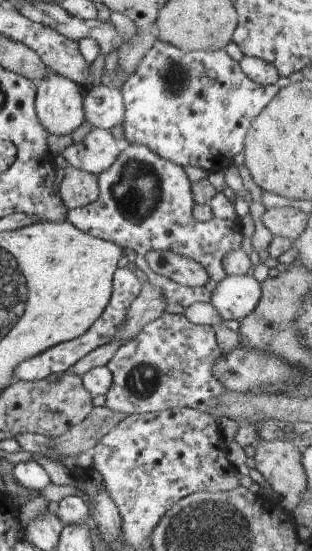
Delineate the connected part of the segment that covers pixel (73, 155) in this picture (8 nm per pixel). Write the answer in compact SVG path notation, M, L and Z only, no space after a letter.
M93 129L78 143L62 152L69 168L94 175L105 172L119 156L122 144L107 129Z

